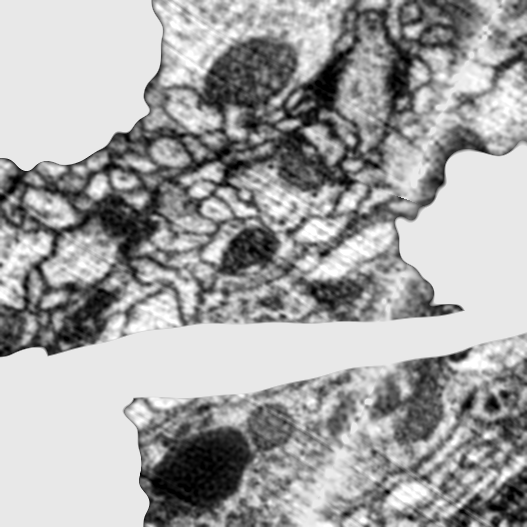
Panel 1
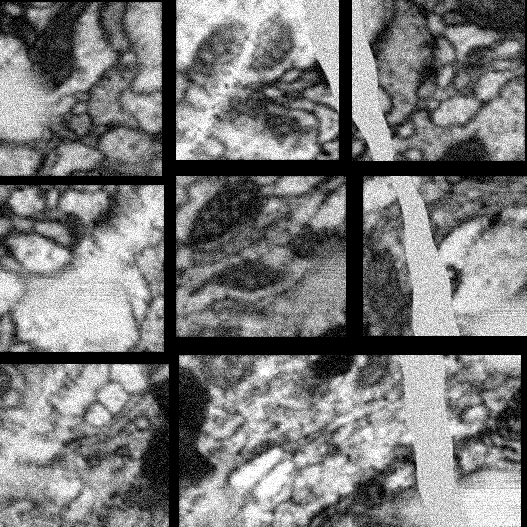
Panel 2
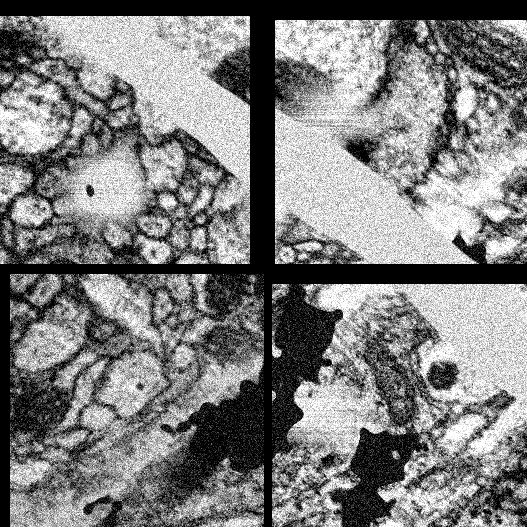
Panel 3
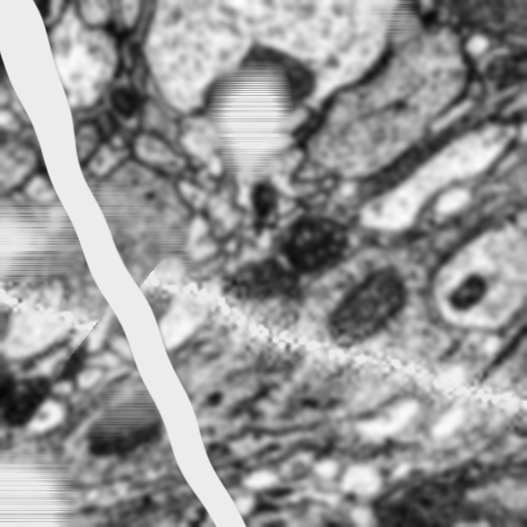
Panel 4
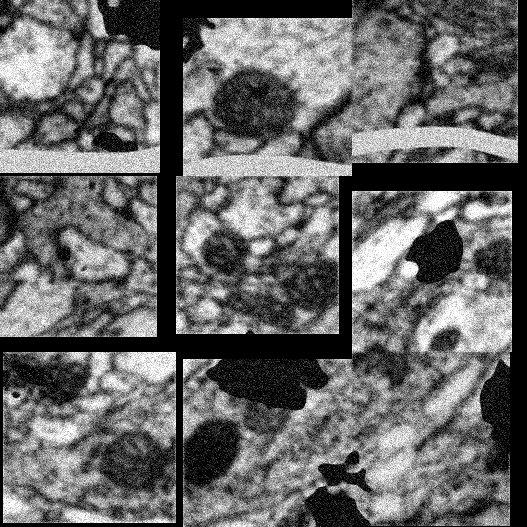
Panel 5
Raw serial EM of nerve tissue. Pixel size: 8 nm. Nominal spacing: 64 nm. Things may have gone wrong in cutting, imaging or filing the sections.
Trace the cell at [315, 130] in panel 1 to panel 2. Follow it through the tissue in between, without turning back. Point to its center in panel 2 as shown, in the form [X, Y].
[333, 123]

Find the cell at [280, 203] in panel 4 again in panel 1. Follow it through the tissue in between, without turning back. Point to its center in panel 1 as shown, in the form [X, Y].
[321, 230]

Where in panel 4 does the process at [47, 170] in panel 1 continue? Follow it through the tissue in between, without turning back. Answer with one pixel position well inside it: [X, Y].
[38, 188]

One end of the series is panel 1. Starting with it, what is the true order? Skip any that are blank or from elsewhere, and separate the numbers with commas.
1, 2, 3, 5, 4

